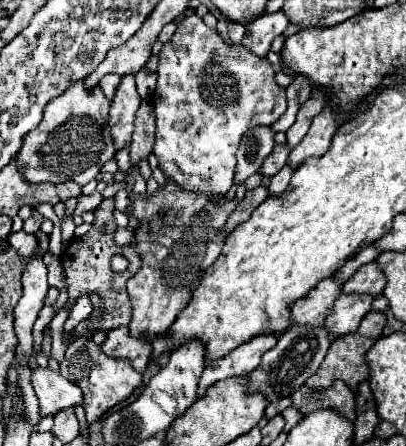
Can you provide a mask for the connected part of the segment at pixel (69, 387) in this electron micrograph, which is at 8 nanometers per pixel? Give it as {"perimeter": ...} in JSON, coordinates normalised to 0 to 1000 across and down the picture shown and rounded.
{"perimeter":[[[91,821],[86,830],[76,830],[76,865],[96,892],[106,933],[135,928],[155,915],[180,915],[204,897],[195,865],[175,861],[165,848],[155,848],[145,834],[131,834],[126,825]]]}

